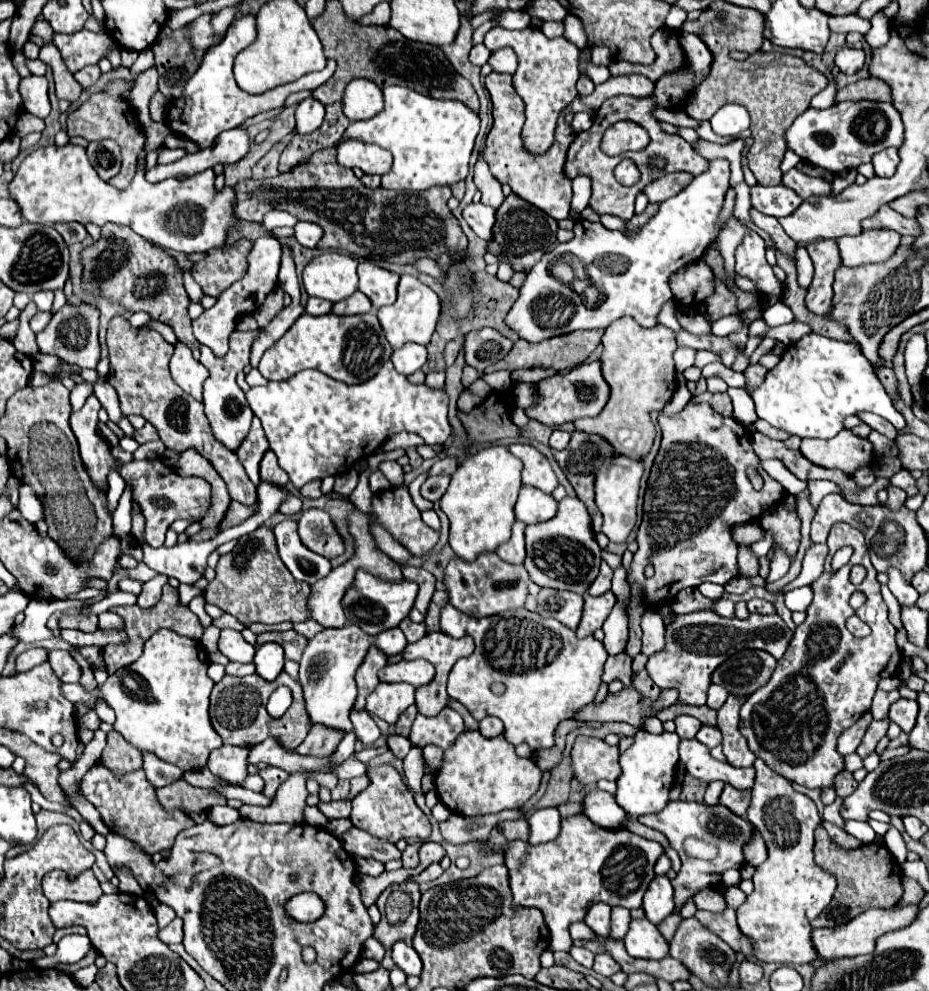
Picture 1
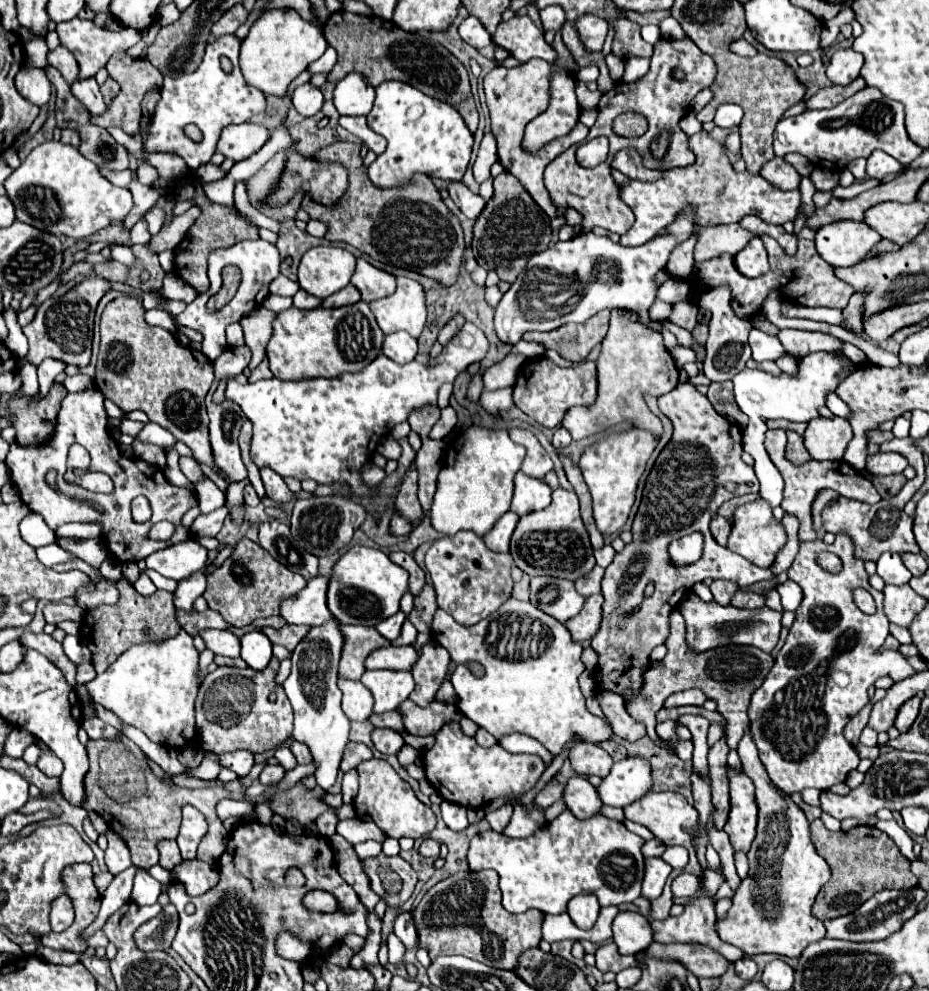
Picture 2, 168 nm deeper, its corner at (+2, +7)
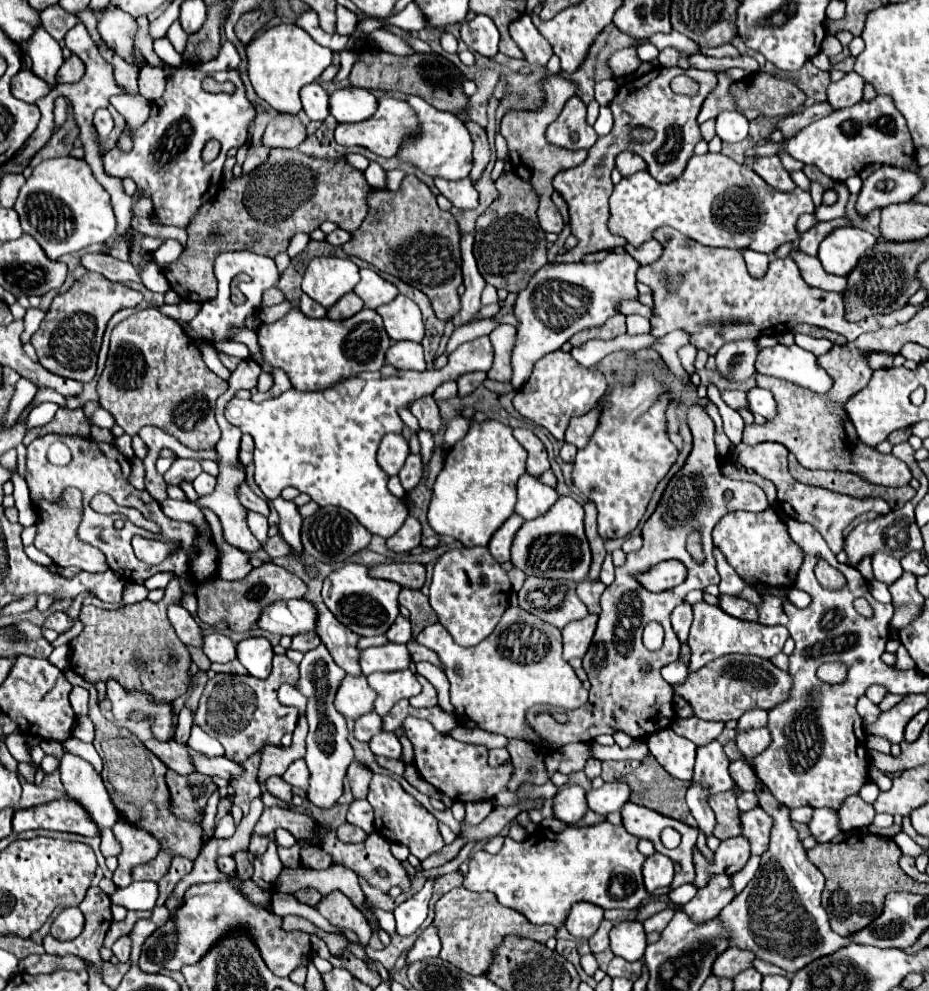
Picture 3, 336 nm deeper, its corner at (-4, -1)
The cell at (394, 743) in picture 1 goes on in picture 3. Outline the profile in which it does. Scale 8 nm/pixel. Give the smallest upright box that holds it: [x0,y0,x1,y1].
[369,732,401,758]

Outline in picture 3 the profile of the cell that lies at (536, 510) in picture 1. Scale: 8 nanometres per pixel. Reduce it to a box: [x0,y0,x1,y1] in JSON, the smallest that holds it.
[515,474,559,520]

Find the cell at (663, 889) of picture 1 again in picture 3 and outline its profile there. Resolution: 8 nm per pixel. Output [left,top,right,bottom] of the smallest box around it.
[643,854,673,892]

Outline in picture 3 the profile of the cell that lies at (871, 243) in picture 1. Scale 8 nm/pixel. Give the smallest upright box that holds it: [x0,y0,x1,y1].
[819,226,877,276]

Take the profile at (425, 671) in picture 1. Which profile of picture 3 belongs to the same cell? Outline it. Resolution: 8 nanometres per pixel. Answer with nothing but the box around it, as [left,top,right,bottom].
[361,644,411,676]

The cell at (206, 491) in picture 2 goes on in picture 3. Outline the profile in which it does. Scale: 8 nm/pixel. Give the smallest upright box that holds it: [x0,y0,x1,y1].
[193,472,215,496]

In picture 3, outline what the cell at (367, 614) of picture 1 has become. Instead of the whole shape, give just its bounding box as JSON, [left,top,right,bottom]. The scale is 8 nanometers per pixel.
[325,564,401,636]

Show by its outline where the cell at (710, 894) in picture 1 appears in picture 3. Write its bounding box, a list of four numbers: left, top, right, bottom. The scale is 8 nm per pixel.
[667,884,697,906]

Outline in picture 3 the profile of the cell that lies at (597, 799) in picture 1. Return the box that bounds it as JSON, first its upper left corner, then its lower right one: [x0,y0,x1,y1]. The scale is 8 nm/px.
[553,786,589,824]

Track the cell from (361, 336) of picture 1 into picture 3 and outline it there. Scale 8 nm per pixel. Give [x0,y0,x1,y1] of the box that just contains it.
[257,306,391,390]

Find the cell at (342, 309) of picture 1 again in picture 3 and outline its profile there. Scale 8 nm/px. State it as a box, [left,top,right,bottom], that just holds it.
[327,292,365,320]

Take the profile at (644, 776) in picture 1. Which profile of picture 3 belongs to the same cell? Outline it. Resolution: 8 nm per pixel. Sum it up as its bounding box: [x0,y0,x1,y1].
[587,782,629,814]

